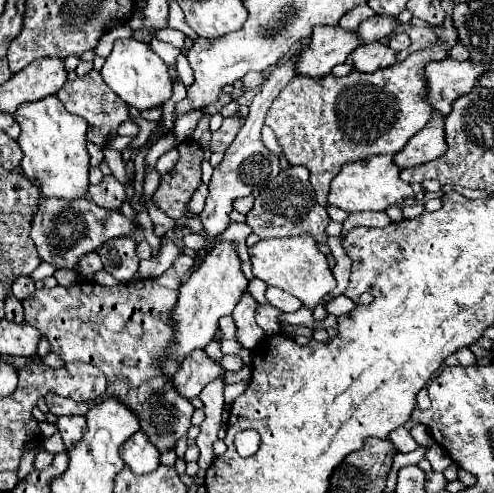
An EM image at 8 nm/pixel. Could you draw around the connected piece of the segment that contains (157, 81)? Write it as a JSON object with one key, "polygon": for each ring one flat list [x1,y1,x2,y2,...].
{"polygon":[[117,39,113,45,111,55,107,57,103,69,101,69,103,81,131,107,143,111,143,109,151,109,157,107,161,103,165,103,171,97,171,77,167,71,167,65,163,63,163,59,147,45,141,43,137,39]]}

